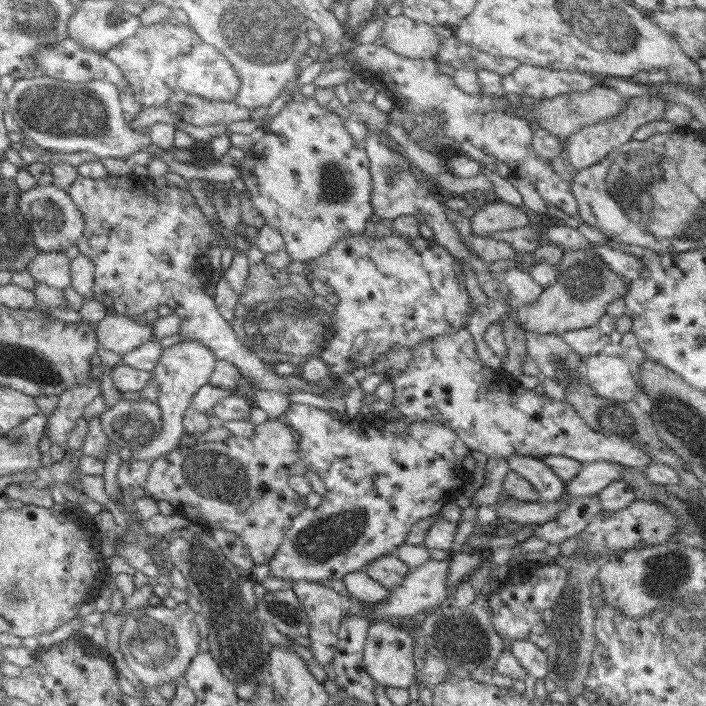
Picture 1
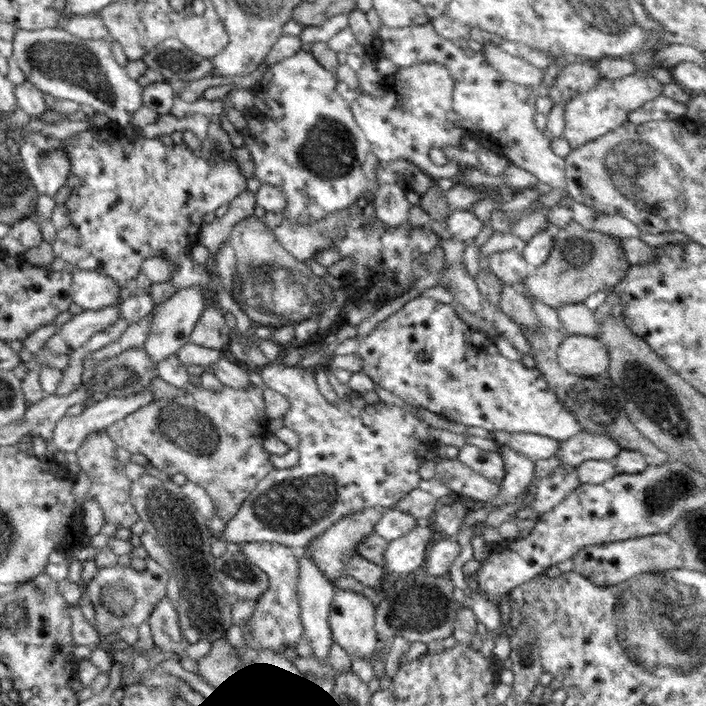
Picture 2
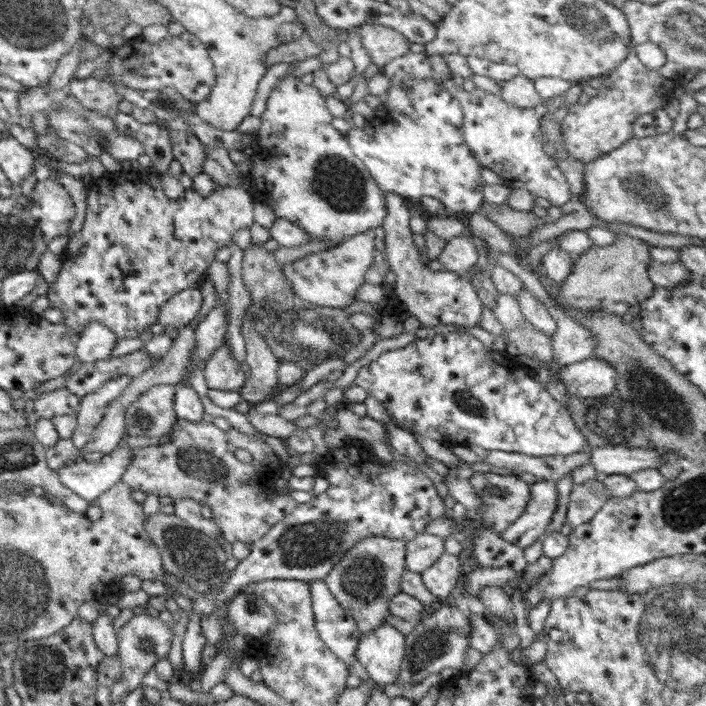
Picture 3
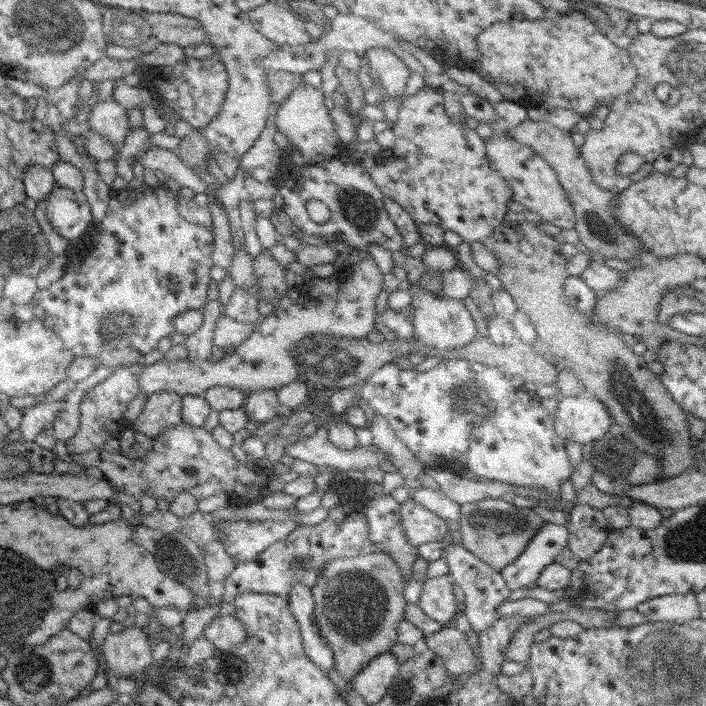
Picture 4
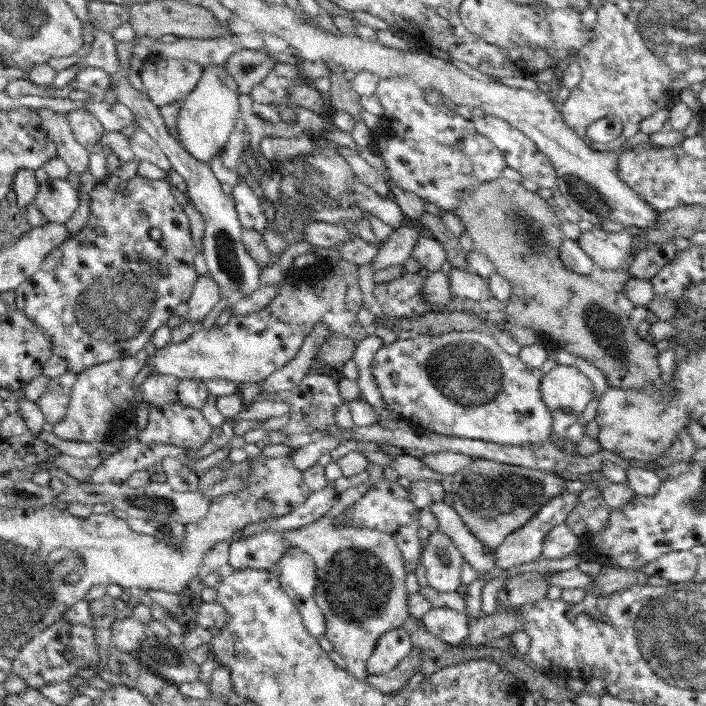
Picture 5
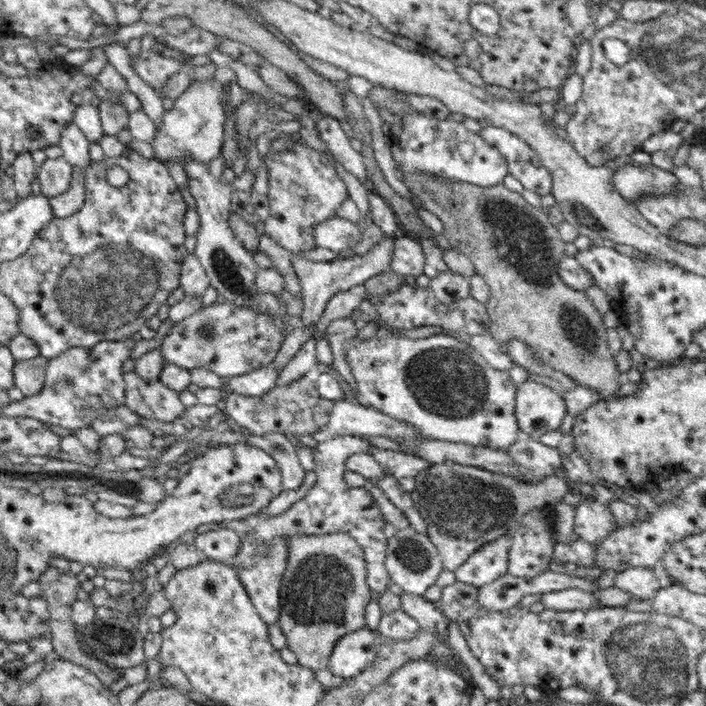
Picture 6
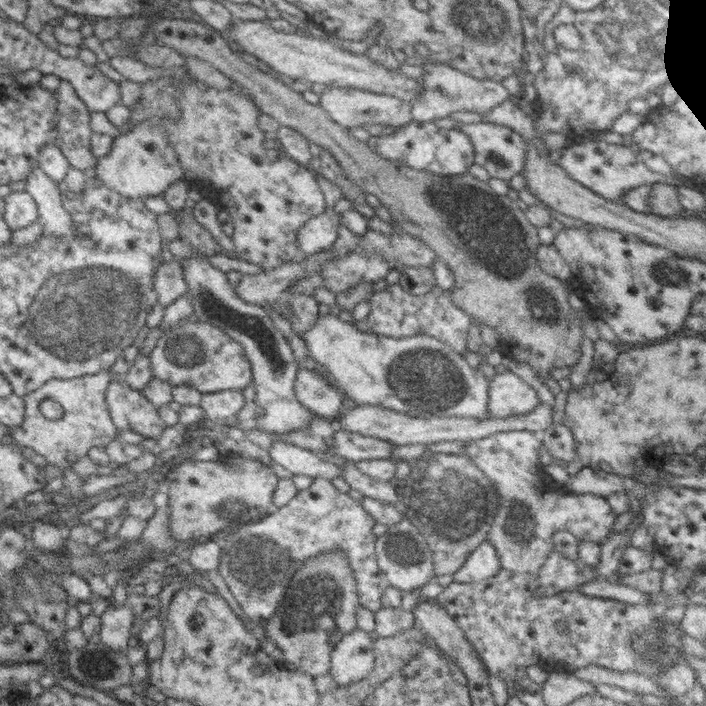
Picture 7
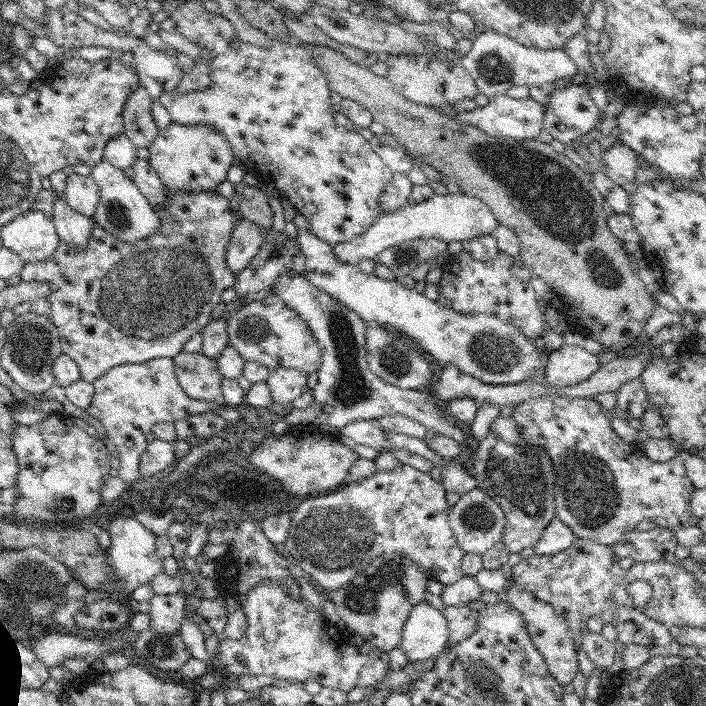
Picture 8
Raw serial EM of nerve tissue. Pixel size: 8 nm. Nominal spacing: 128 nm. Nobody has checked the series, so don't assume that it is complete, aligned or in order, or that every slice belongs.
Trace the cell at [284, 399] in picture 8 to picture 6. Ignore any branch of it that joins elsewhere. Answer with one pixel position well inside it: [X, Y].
[257, 383]

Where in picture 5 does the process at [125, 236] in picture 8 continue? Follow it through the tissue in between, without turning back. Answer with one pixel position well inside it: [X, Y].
[77, 158]

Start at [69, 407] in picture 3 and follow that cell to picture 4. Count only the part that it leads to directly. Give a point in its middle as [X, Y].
[34, 419]

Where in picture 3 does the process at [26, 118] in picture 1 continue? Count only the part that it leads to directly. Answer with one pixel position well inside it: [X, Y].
[95, 134]

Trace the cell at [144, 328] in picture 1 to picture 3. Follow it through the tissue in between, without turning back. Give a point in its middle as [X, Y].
[97, 342]

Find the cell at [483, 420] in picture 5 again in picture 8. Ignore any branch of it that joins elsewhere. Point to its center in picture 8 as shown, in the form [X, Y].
[484, 346]

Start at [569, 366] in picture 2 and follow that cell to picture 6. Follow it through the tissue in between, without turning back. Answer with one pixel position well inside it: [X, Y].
[538, 409]

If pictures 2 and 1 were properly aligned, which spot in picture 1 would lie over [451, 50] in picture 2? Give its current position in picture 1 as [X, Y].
[451, 78]

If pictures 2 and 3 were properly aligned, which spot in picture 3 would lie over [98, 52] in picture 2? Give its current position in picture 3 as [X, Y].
[98, 100]

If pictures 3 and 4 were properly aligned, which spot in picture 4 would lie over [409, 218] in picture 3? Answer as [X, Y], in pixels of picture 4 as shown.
[422, 244]

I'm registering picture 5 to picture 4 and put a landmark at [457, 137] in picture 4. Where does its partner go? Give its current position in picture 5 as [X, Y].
[439, 109]

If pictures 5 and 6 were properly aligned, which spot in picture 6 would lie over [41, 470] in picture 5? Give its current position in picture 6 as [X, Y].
[18, 446]

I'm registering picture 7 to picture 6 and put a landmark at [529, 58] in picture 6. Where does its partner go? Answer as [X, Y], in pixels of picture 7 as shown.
[484, 50]

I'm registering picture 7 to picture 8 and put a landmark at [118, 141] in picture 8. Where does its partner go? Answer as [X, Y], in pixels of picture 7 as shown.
[52, 160]

